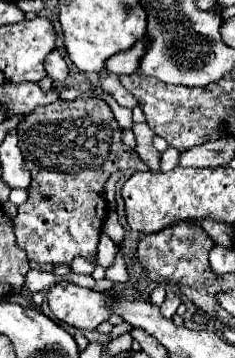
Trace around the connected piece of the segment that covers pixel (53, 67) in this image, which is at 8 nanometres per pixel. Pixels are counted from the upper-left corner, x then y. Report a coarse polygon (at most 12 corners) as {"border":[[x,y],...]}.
{"border":[[56,49],[46,57],[48,77],[62,83],[68,77],[68,65]]}

